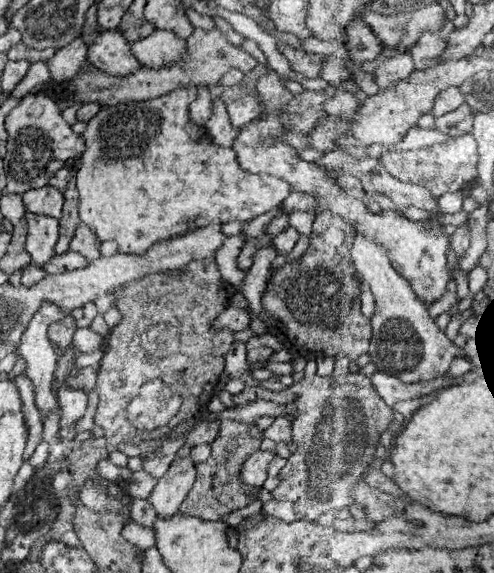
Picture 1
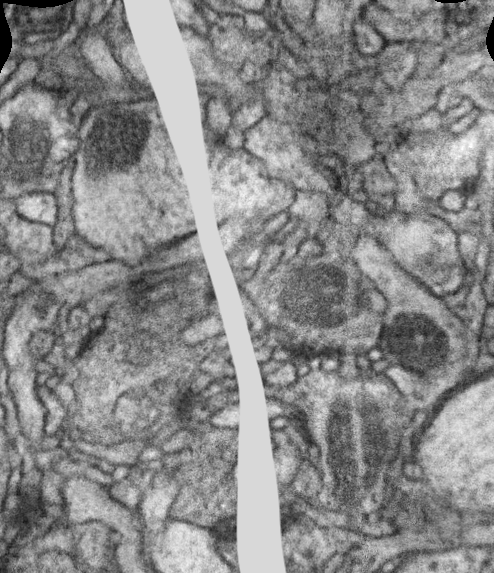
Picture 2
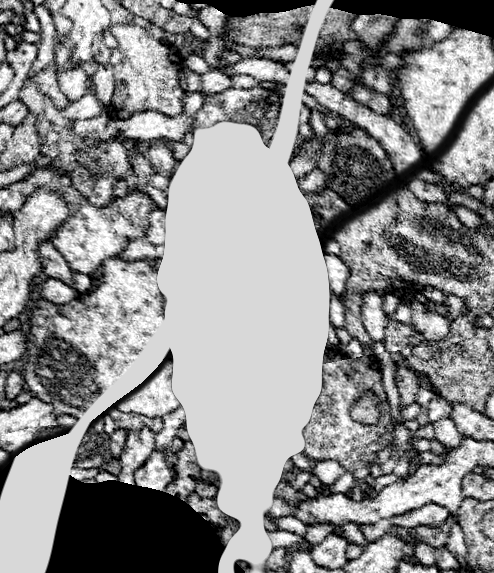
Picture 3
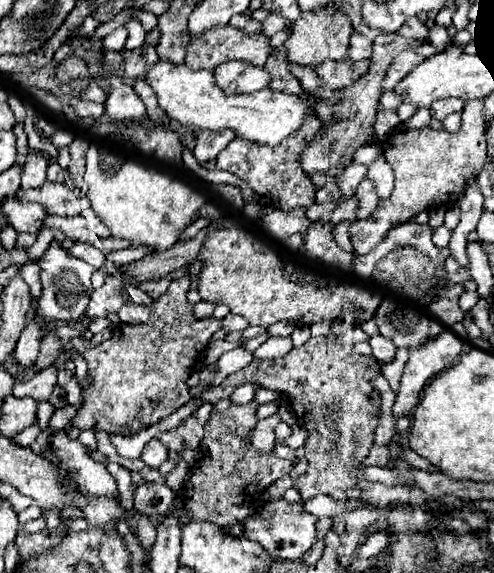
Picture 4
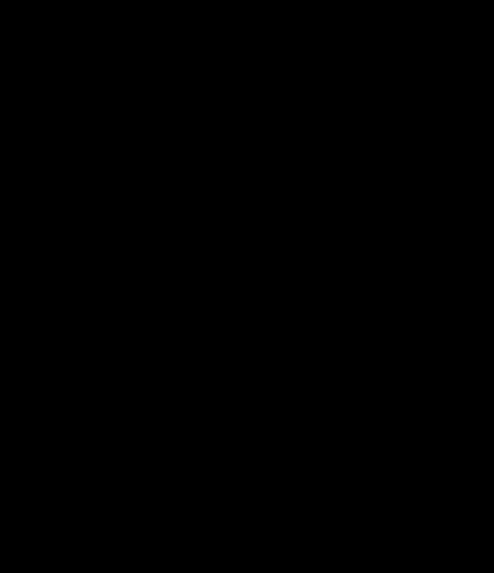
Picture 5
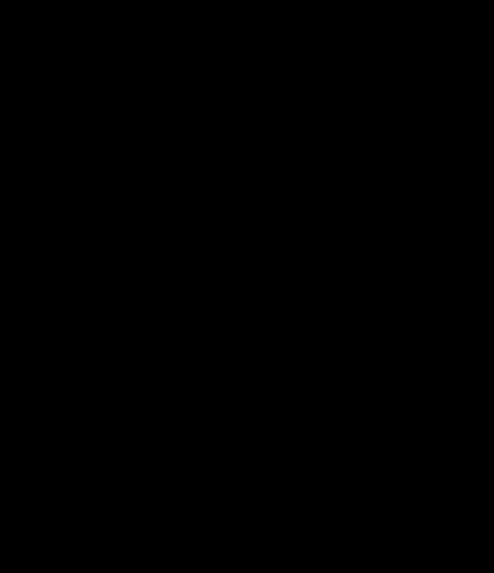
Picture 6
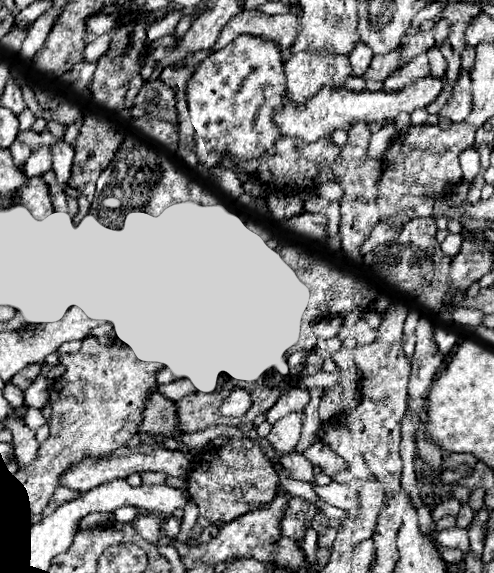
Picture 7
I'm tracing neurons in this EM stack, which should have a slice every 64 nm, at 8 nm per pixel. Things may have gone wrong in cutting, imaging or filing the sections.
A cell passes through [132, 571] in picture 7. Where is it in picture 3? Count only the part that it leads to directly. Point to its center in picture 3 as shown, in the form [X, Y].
[474, 484]

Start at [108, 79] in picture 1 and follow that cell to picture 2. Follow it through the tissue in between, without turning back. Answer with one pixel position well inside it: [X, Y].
[225, 36]

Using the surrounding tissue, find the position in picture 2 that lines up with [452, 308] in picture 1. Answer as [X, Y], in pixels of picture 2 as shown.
[473, 302]

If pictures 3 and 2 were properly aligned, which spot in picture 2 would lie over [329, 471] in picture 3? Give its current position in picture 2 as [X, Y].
[63, 392]

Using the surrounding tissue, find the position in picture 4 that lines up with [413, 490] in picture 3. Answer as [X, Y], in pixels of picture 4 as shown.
[90, 478]

